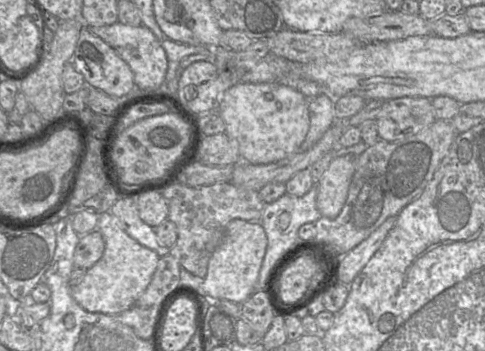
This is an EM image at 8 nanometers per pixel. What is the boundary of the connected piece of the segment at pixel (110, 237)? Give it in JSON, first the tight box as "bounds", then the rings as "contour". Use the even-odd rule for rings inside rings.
{"bounds":[71,212,160,315],"contour":[[[103,212],[97,228],[104,240],[102,257],[89,269],[79,284],[71,287],[71,296],[88,312],[119,315],[129,309],[146,290],[156,270],[160,256],[131,238],[111,212]]]}

